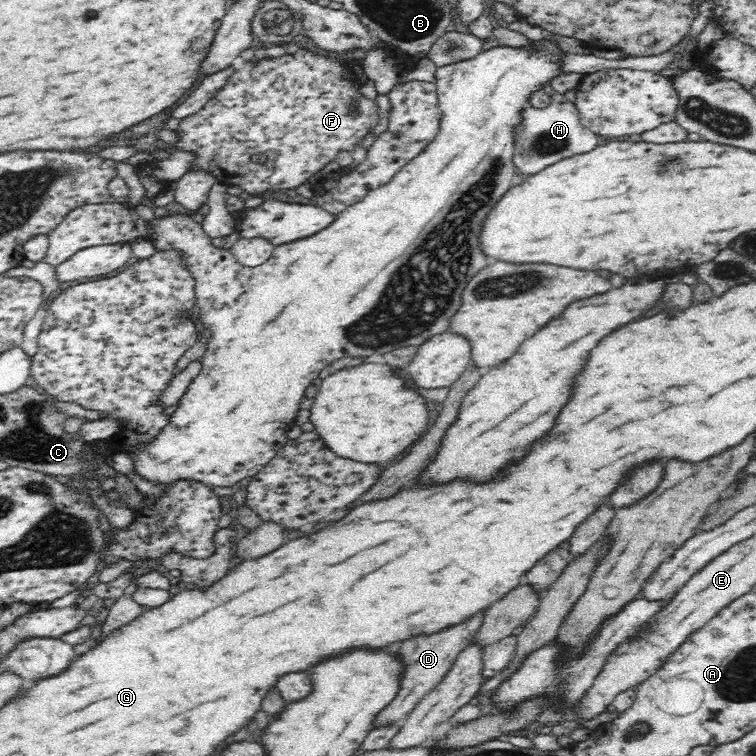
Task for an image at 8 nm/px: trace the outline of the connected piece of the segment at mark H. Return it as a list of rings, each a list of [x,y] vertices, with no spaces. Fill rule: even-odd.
[[[558,93],[549,97],[549,104],[544,108],[528,106],[519,112],[521,120],[512,130],[514,166],[524,174],[538,174],[546,166],[552,166],[574,154],[581,155],[584,152],[590,152],[600,144],[601,137],[581,123],[578,109],[574,103],[568,102],[566,96]]]

